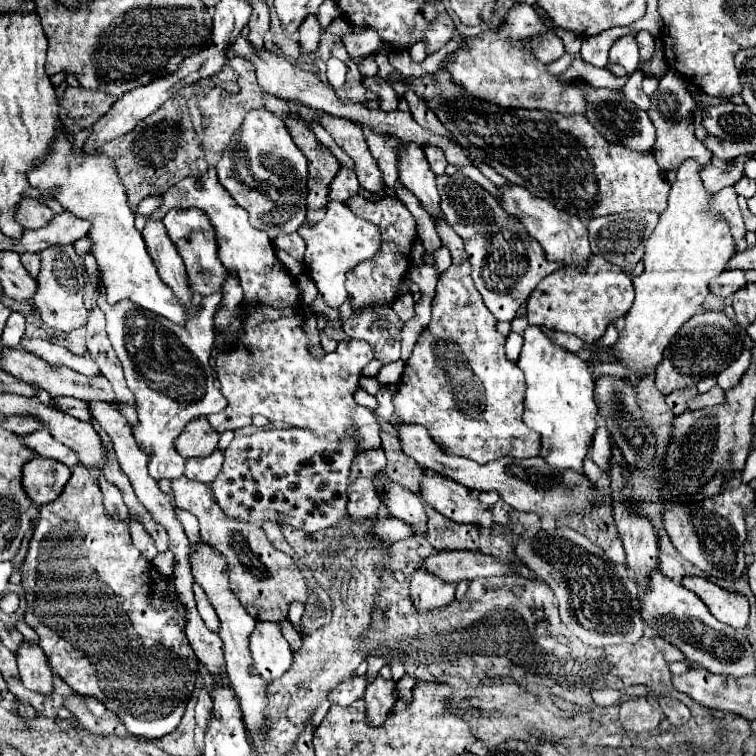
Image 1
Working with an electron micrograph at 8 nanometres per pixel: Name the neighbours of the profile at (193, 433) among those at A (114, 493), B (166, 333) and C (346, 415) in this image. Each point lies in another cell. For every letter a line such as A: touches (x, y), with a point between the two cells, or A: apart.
A: apart
B: touches (181, 433)
C: touches (212, 426)

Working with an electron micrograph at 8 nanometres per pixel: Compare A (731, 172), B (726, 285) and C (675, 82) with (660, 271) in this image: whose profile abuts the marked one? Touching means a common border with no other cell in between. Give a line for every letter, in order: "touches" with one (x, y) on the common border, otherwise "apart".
A: touches (703, 183)
B: touches (714, 277)
C: touches (690, 158)

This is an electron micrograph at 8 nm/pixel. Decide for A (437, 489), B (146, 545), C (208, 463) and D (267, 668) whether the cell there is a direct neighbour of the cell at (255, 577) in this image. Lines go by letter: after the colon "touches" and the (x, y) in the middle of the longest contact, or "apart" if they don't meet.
A: apart
B: apart
C: touches (196, 481)
D: touches (269, 620)

